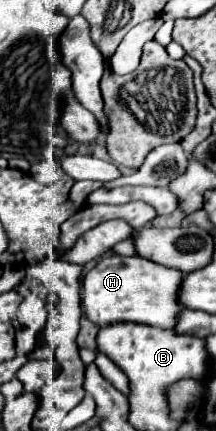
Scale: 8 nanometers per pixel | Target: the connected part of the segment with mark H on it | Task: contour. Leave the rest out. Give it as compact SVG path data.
M110 255L98 261L96 267L86 273L82 287L82 307L86 317L100 327L108 323L132 321L170 329L176 325L176 317L184 311L180 305L182 281L182 271L158 265L140 255Z

